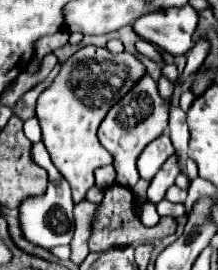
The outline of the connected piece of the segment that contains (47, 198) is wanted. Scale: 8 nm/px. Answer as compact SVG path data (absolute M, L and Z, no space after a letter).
M35 143L31 148L31 157L49 173L49 185L47 193L41 197L29 197L29 201L23 201L19 207L19 221L23 227L25 237L43 247L57 247L57 245L69 245L73 239L73 199L71 199L71 187L65 177L57 171L57 167L51 163L51 157L43 143Z

